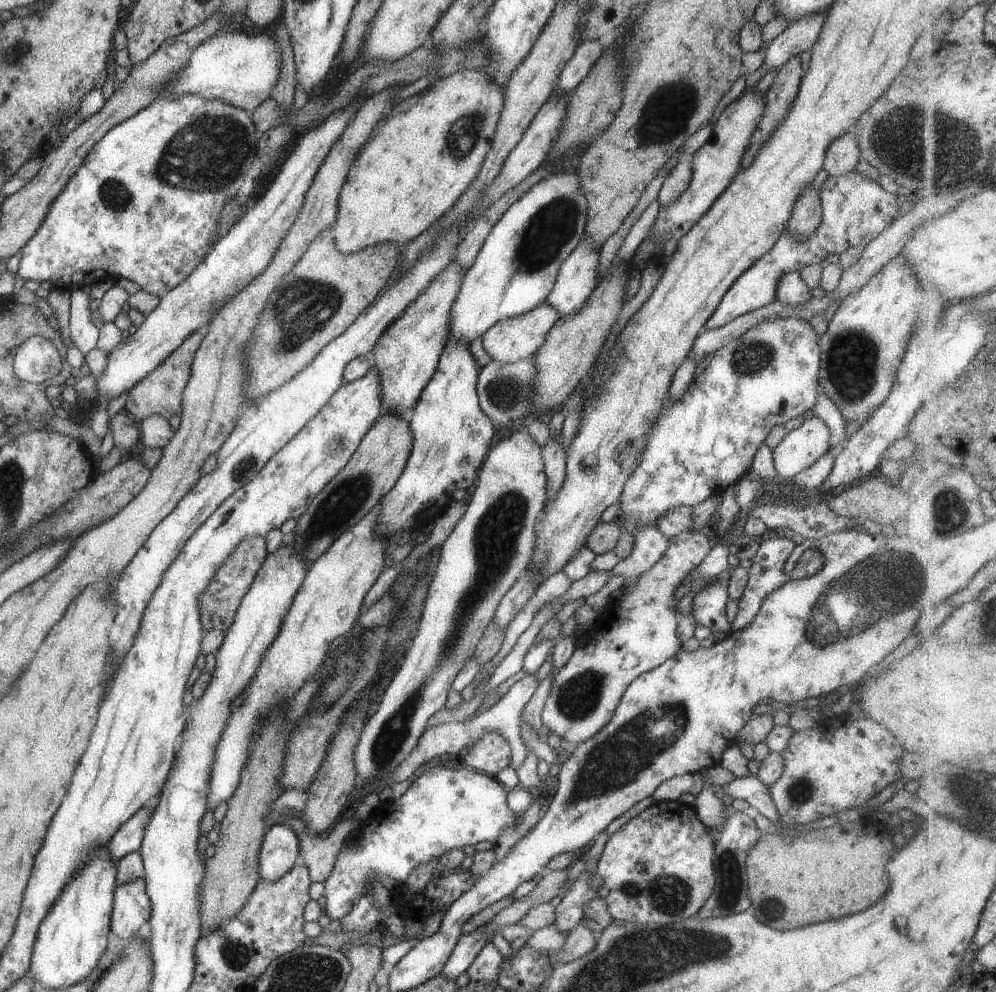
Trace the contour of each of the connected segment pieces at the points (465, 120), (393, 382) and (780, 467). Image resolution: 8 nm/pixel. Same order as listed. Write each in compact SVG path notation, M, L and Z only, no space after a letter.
M460 69L454 74L449 74L447 77L436 78L426 89L415 96L402 100L392 109L390 113L384 115L373 128L368 139L365 140L364 146L356 155L347 178L342 185L339 194L339 209L336 222L332 226L334 242L341 253L355 253L362 249L374 246L376 243L392 241L398 243L402 247L414 240L419 234L428 230L441 216L446 214L446 211L455 205L457 198L464 192L469 182L476 178L488 151L490 150L497 122L500 120L501 110L505 101L504 87L499 87L484 71L476 69Z
M456 260L448 263L380 335L369 358L381 376L383 411L408 417L421 390L432 378L449 338L451 308L467 270Z
M813 415L798 428L788 431L782 442L773 448L773 463L778 480L796 476L813 465L831 448L830 428L821 417Z

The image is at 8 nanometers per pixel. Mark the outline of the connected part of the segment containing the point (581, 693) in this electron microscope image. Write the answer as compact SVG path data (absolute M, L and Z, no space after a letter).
M690 529L680 534L671 536L668 548L661 557L645 570L635 582L629 586L629 590L622 595L617 614L608 614L599 623L588 630L579 639L581 644L577 645L574 654L568 659L555 675L548 699L541 714L541 720L549 730L570 742L572 747L588 740L593 734L602 730L614 714L624 691L628 685L640 676L668 660L674 653L681 649L680 638L677 635L677 624L679 623L679 612L674 610L675 590L682 584L683 579L693 571L708 556L713 549L710 546L708 536L701 530Z

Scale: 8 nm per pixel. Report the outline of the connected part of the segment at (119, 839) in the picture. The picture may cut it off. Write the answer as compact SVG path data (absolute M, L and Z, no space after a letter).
M151 803L141 806L124 824L118 827L107 844L109 855L115 863L130 851L139 850L153 809Z

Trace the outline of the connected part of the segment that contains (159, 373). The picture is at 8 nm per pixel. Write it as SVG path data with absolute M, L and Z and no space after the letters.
M210 321L201 329L193 332L184 342L170 353L170 356L160 363L152 372L141 378L134 388L130 389L130 394L126 400L125 409L133 414L135 419L142 420L151 414L159 414L170 420L173 416L181 416L183 390L187 385L191 375L191 366L204 335L208 332Z

